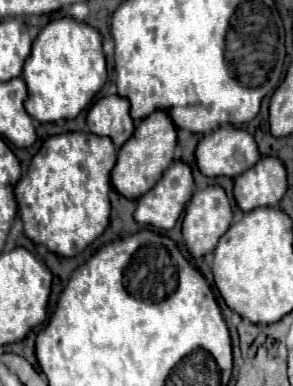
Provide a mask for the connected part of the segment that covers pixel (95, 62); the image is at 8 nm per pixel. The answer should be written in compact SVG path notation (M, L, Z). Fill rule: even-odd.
M72 17L50 21L36 37L32 53L24 63L22 77L28 85L26 111L30 117L42 123L78 117L108 79L102 35L98 29Z

